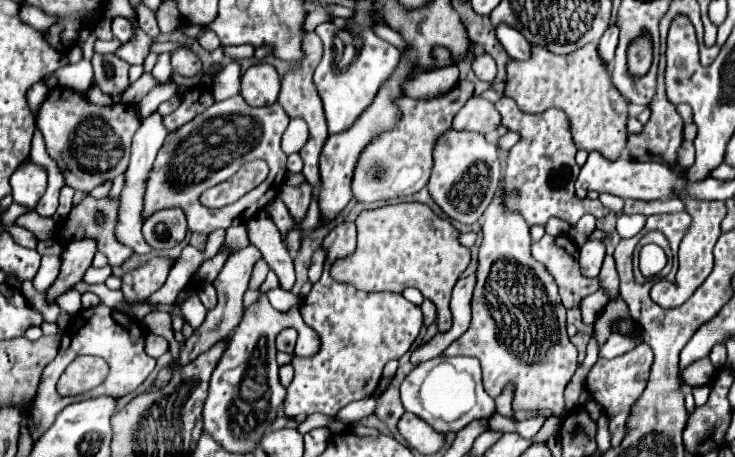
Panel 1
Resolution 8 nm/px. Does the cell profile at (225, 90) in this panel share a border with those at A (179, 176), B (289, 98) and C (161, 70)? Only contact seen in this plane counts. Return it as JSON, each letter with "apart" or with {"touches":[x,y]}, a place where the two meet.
{"A":{"touches":[226,97]},"B":"apart","C":"apart"}

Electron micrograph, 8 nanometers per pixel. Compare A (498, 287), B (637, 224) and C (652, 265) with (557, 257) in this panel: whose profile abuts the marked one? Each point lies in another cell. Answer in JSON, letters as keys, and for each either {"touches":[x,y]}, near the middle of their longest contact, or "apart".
{"A":{"touches":[548,274]},"B":"apart","C":"apart"}

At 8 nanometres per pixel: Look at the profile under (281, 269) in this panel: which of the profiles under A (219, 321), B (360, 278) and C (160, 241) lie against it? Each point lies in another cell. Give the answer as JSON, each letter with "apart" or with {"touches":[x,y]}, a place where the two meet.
{"A":{"touches":[257,249]},"B":"apart","C":"apart"}

